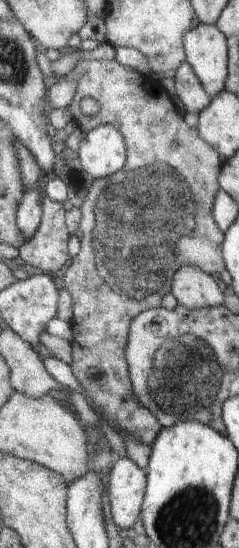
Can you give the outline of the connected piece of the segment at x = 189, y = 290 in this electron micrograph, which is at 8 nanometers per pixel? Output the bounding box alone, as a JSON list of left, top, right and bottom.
[171,266,223,310]

